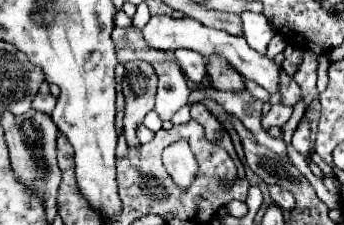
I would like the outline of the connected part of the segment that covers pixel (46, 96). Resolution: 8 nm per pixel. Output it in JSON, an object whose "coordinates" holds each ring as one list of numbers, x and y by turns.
{"coordinates":[[43,83,43,85,39,87,39,93,37,93,35,99,33,99,33,109,51,115,51,111,55,109,55,103,57,103,57,97,49,91,49,83]]}

